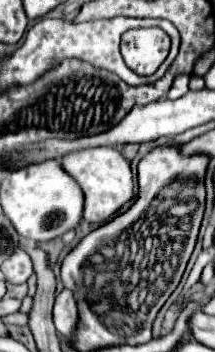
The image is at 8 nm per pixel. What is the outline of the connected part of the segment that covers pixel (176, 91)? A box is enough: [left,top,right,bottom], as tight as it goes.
[168,74,190,100]

